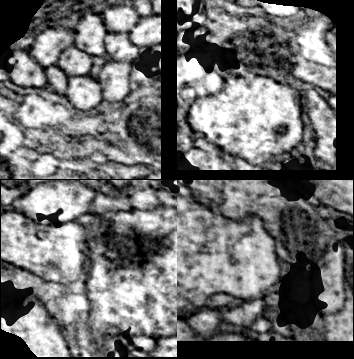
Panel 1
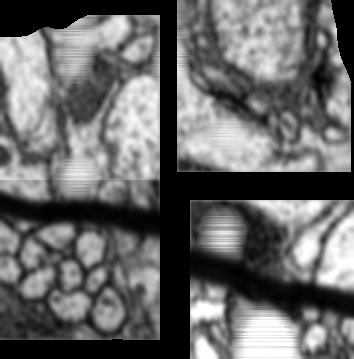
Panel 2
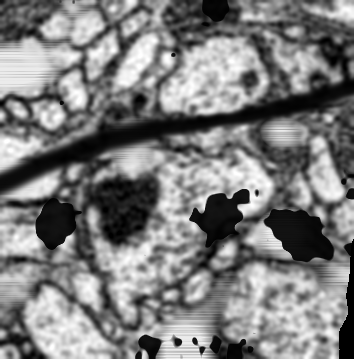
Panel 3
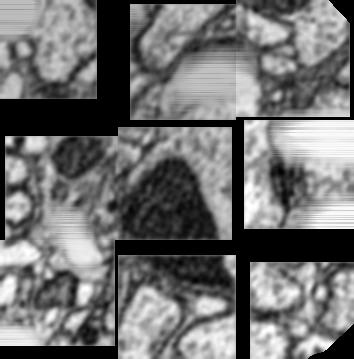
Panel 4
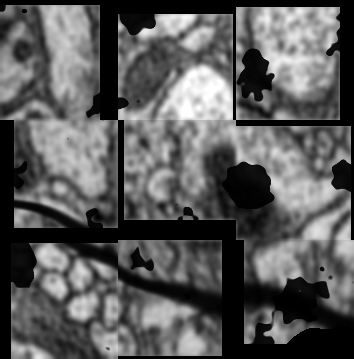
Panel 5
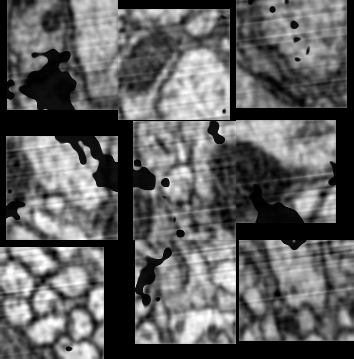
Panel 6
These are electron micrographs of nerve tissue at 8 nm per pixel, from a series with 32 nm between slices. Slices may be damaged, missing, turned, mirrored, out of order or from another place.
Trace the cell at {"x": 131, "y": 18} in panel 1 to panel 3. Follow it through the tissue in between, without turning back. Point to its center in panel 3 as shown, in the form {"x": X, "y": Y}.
{"x": 57, "y": 26}

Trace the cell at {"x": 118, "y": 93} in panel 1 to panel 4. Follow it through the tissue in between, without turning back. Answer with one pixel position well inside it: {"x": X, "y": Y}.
{"x": 11, "y": 168}

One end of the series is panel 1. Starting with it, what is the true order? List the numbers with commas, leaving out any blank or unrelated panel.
1, 3, 5, 2, 6, 4

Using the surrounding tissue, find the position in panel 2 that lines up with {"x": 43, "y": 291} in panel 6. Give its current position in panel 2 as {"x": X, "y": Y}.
{"x": 28, "y": 247}

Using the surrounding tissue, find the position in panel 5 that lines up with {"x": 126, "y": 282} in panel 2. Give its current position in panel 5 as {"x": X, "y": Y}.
{"x": 139, "y": 322}

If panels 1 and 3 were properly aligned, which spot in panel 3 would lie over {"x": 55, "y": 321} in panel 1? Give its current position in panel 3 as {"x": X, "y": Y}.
{"x": 77, "y": 304}

